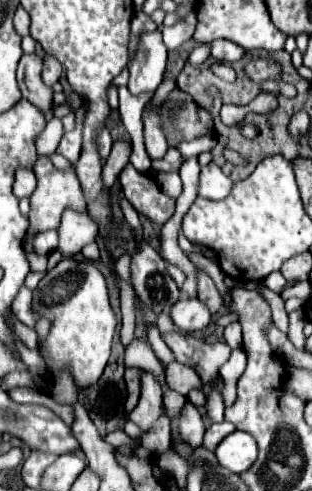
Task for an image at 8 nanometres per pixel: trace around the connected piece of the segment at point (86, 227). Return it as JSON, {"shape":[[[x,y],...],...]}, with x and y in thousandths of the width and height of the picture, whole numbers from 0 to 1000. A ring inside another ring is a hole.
{"shape":[[[215,426],[196,442],[196,458],[183,475],[189,475],[183,511],[196,515],[202,527],[221,527],[260,515],[272,499],[304,491],[311,458],[292,450],[279,434],[247,434],[247,430]]]}

